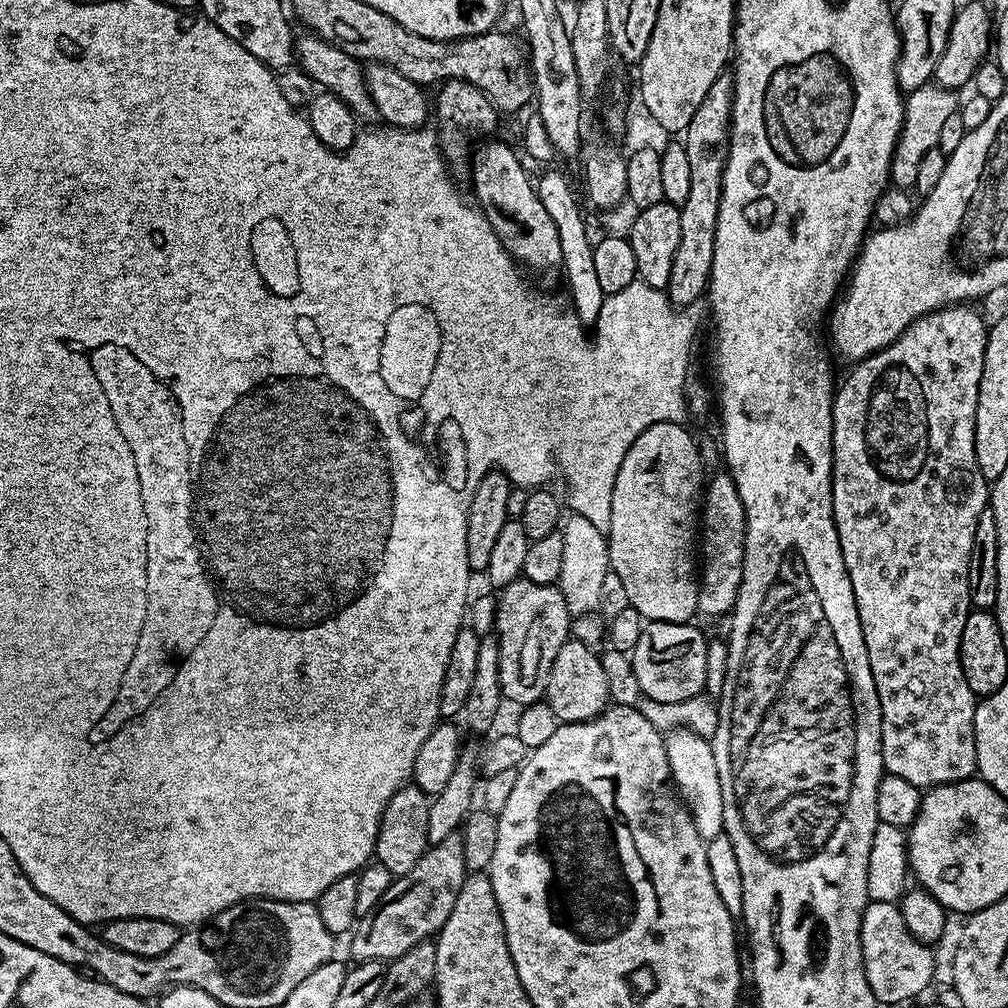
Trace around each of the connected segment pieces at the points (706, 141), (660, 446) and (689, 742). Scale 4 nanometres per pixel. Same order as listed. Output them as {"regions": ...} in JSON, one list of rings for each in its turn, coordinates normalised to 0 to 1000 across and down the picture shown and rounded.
{"regions":[[[[715,73],[704,85],[696,105],[688,109],[685,125],[677,132],[677,142],[685,160],[685,192],[675,207],[673,248],[669,248],[669,261],[665,263],[662,284],[665,300],[676,308],[686,307],[690,297],[702,289],[702,277],[708,260],[708,228],[712,224],[712,204],[716,196],[718,162],[722,156],[722,132],[726,121],[726,76]]],[[[653,419],[637,431],[621,446],[621,454],[617,454],[617,462],[613,466],[613,474],[609,478],[609,494],[607,495],[607,509],[605,510],[605,526],[601,530],[603,538],[604,558],[606,566],[615,574],[615,579],[619,582],[619,595],[635,607],[638,614],[643,617],[656,615],[662,619],[681,619],[691,610],[690,598],[692,597],[692,560],[688,555],[688,537],[692,532],[692,501],[696,496],[696,476],[694,480],[694,471],[700,468],[697,460],[694,459],[694,441],[691,434],[687,434],[679,426],[680,422],[675,419]]],[[[668,724],[659,730],[661,752],[665,756],[667,776],[675,791],[683,799],[688,819],[699,835],[718,823],[716,812],[716,776],[712,776],[712,760],[708,760],[708,744],[701,733],[684,724]]]]}

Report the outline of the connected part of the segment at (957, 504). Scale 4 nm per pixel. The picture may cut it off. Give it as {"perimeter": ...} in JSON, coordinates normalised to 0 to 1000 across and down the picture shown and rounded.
{"perimeter":[[[939,304],[932,306],[930,310],[919,312],[896,329],[890,337],[883,339],[875,347],[868,349],[866,353],[860,353],[852,358],[849,365],[837,377],[837,382],[830,384],[825,398],[825,501],[827,502],[827,518],[831,526],[831,538],[835,542],[835,554],[843,573],[843,581],[847,585],[847,597],[851,605],[851,613],[855,621],[855,629],[859,637],[859,649],[863,653],[863,665],[867,669],[867,681],[871,685],[871,696],[875,708],[875,752],[877,753],[877,765],[880,769],[899,772],[907,781],[914,784],[929,782],[933,778],[949,778],[952,774],[961,773],[968,766],[968,733],[966,732],[966,708],[970,691],[962,685],[958,673],[954,669],[952,660],[952,634],[954,633],[954,621],[958,621],[958,613],[964,603],[964,594],[960,584],[960,563],[962,562],[962,546],[966,542],[966,526],[970,522],[970,514],[981,503],[982,480],[974,474],[974,466],[970,466],[970,458],[966,454],[966,411],[970,399],[970,379],[974,375],[974,363],[978,351],[978,339],[980,338],[981,322],[967,310],[964,304]]]}

